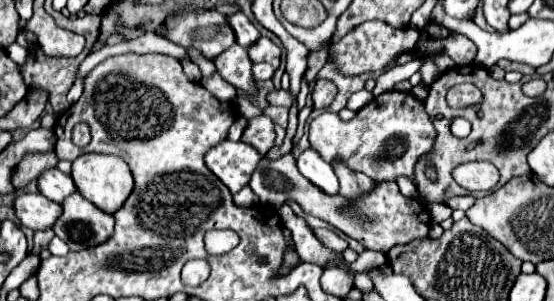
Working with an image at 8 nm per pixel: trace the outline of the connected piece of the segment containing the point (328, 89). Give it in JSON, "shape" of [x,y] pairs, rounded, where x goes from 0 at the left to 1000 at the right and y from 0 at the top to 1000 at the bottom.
{"shape":[[[574,262],[567,296],[563,296],[563,336],[567,336],[567,355],[570,362],[588,362],[606,322],[606,282],[599,269],[585,269],[585,262]]]}

